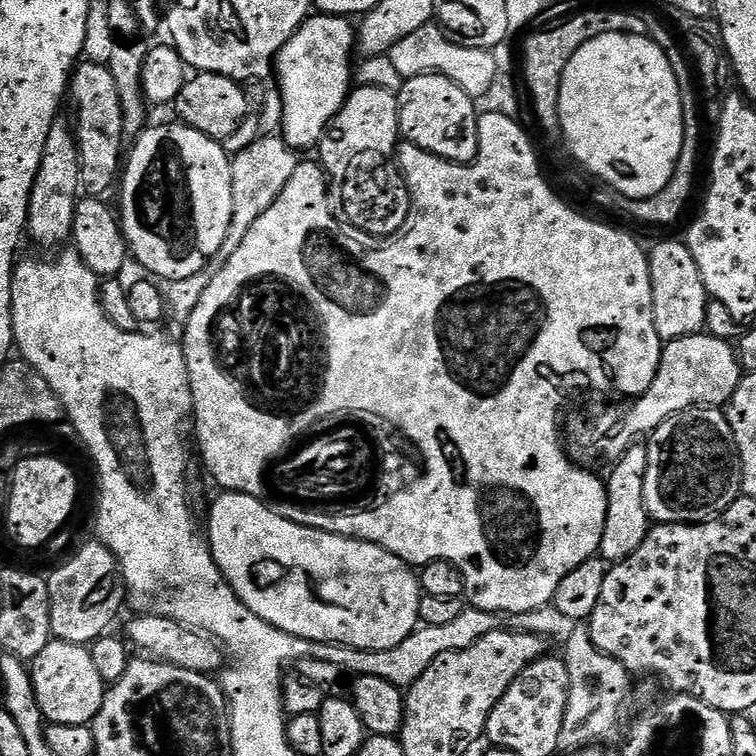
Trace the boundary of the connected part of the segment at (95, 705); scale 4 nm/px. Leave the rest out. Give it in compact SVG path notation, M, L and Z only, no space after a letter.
M54 638L46 650L31 661L30 671L38 706L48 724L91 725L104 701L106 685L94 667L91 651L85 645Z

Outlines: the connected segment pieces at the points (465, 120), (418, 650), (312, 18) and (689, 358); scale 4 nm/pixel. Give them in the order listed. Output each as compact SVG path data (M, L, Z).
M438 72L405 79L396 96L400 108L400 135L413 148L426 150L450 164L470 164L480 155L482 124L476 120L477 101L461 85Z
M468 606L465 607L462 614L458 614L458 618L454 618L454 622L449 622L446 626L424 624L417 627L416 631L411 632L406 638L406 642L398 642L398 646L394 646L390 650L353 651L349 655L352 657L349 658L348 664L353 668L353 673L374 678L386 678L386 682L390 682L396 688L407 690L412 687L414 682L418 682L418 678L422 678L422 674L426 674L426 670L432 665L434 658L442 658L442 654L447 652L457 652L474 646L474 642L478 642L478 638L495 632L497 628L501 627L501 624L501 617L497 613Z
M309 15L308 19L304 21L304 25L290 38L290 42L286 42L286 46L276 55L274 76L275 79L280 79L278 93L284 111L282 135L291 148L315 149L323 140L329 124L342 110L342 106L353 91L352 56L354 57L354 49L357 47L357 33L352 24L353 21L346 16Z
M697 334L665 343L660 354L660 365L654 377L656 384L651 383L650 390L645 392L640 400L641 406L635 407L630 416L623 420L623 427L628 432L632 431L636 438L644 438L655 432L656 427L666 422L666 418L684 412L687 408L727 405L738 390L741 375L742 365L737 349L727 340L719 340L717 336L711 334Z

